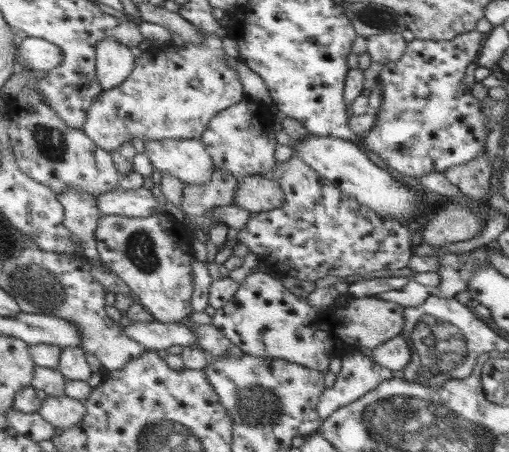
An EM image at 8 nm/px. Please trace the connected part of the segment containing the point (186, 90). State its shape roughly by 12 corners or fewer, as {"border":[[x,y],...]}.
{"border":[[224,40],[143,52],[94,101],[84,131],[202,139],[248,92]]}

